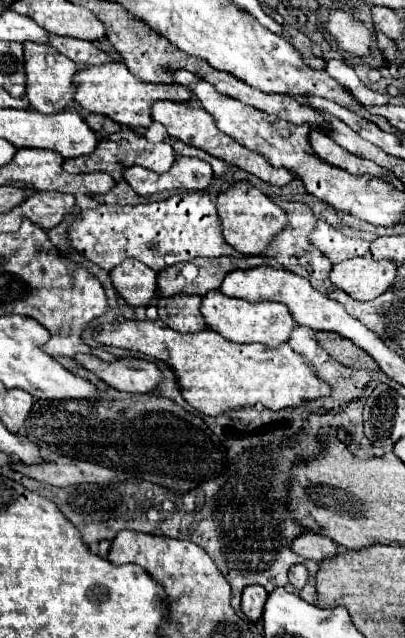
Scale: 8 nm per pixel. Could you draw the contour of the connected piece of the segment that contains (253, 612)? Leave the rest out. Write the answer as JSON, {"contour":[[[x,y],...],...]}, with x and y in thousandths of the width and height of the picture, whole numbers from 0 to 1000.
{"contour":[[[615,917],[600,926],[600,942],[595,942],[595,958],[620,970],[620,973],[640,973],[644,961],[649,961],[649,948],[659,939],[659,926],[644,917]]]}

